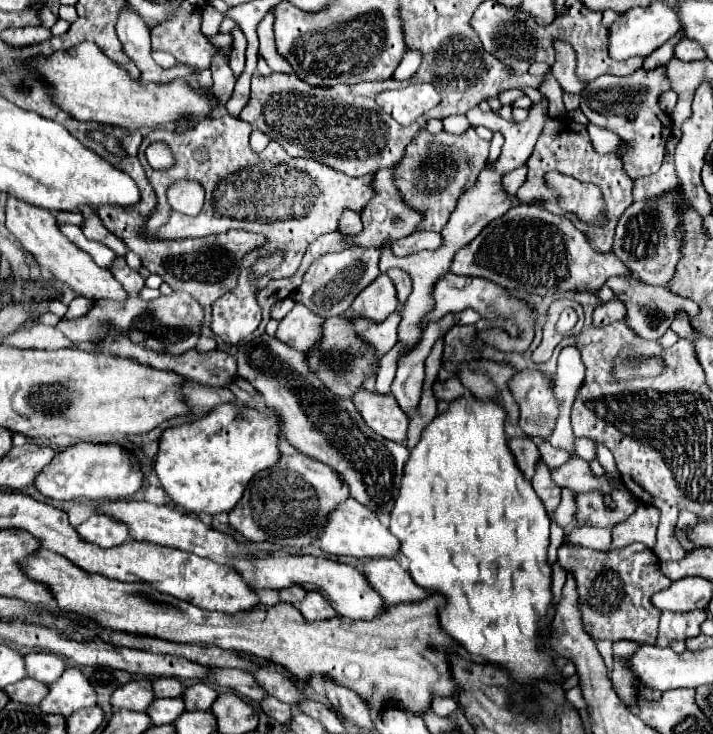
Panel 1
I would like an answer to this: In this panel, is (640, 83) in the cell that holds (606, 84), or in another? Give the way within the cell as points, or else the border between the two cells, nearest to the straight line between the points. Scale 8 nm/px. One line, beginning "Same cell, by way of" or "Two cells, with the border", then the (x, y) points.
Same cell, by way of (623, 82)

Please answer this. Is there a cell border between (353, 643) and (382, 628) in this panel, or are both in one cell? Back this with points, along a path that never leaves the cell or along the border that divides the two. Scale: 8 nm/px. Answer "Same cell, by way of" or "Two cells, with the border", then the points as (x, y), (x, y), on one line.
Same cell, by way of (364, 628)

